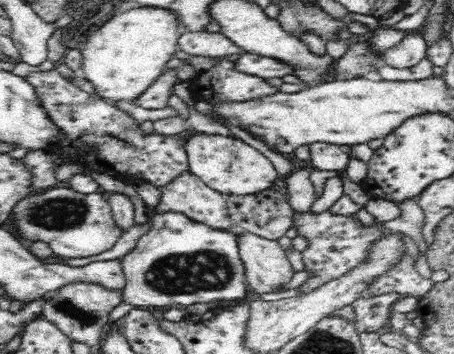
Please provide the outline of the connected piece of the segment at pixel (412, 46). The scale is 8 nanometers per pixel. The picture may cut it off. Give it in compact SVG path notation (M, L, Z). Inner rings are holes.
M406 30L405 38L383 55L383 62L394 68L412 68L425 58L427 45L417 30Z

